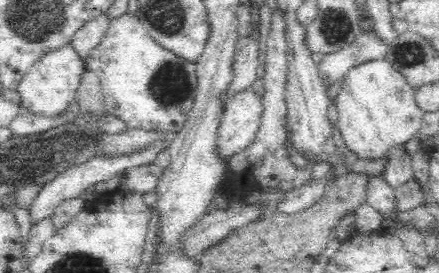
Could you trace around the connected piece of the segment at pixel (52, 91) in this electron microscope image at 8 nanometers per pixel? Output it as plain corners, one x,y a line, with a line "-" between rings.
72,41
65,42
57,50
43,54
29,69
26,77
19,82
17,89
23,101
23,108
32,113
48,116
61,115
68,110
68,105
75,99
82,74
85,72
87,72
85,59

